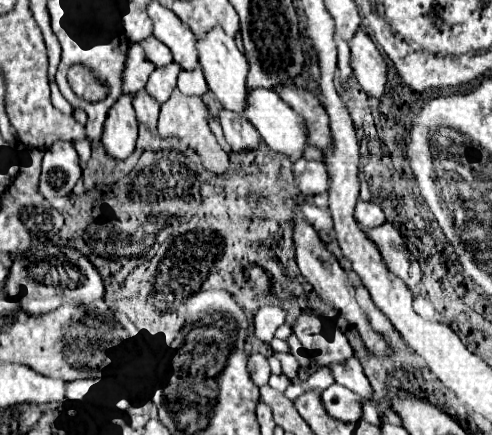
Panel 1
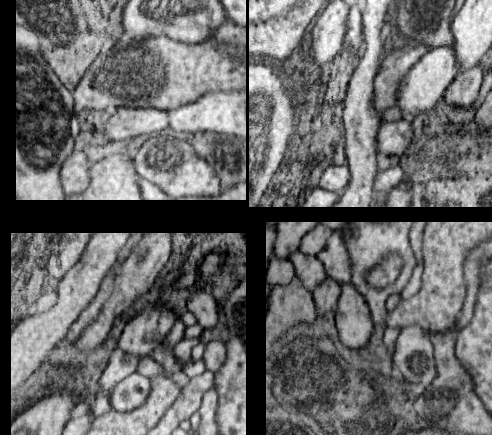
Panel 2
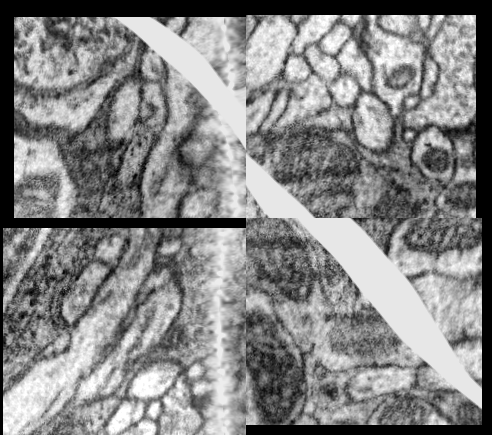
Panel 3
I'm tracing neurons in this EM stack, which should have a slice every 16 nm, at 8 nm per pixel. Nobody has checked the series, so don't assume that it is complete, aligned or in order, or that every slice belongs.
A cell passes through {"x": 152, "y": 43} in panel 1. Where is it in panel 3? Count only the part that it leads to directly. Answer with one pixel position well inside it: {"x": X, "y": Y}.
{"x": 332, "y": 43}

